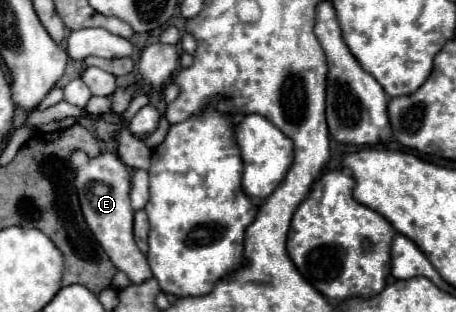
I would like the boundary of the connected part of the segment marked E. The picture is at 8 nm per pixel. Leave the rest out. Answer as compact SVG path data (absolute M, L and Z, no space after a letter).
M74 153L72 155L72 167L76 173L76 191L80 199L80 207L84 213L84 219L94 233L96 241L102 245L114 267L128 275L130 283L140 285L146 279L152 277L146 255L136 247L134 233L132 233L132 219L134 211L130 207L130 173L128 167L122 165L122 161L114 153L102 153L96 159L88 159L86 153Z

